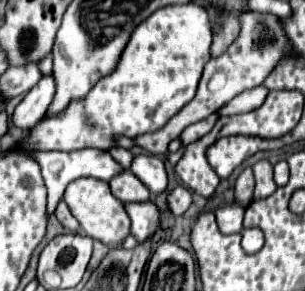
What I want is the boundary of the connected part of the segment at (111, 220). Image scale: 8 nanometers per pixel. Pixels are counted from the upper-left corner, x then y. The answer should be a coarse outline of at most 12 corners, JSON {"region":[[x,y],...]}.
{"region":[[78,179],[64,201],[82,231],[116,249],[130,217],[98,179]]}

